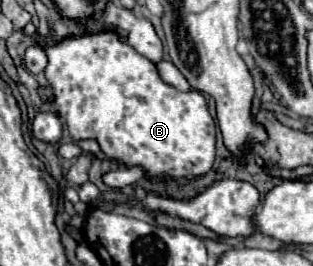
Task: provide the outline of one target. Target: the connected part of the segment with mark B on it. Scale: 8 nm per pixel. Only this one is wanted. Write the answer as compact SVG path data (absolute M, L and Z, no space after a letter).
M108 30L64 38L62 42L48 46L46 56L48 66L44 68L44 74L54 90L58 114L64 118L68 132L76 142L94 138L108 160L124 166L144 166L152 178L160 178L164 172L172 178L188 178L212 168L216 154L216 124L204 96L198 90L180 92L166 84L160 78L156 64L124 44L114 32Z

